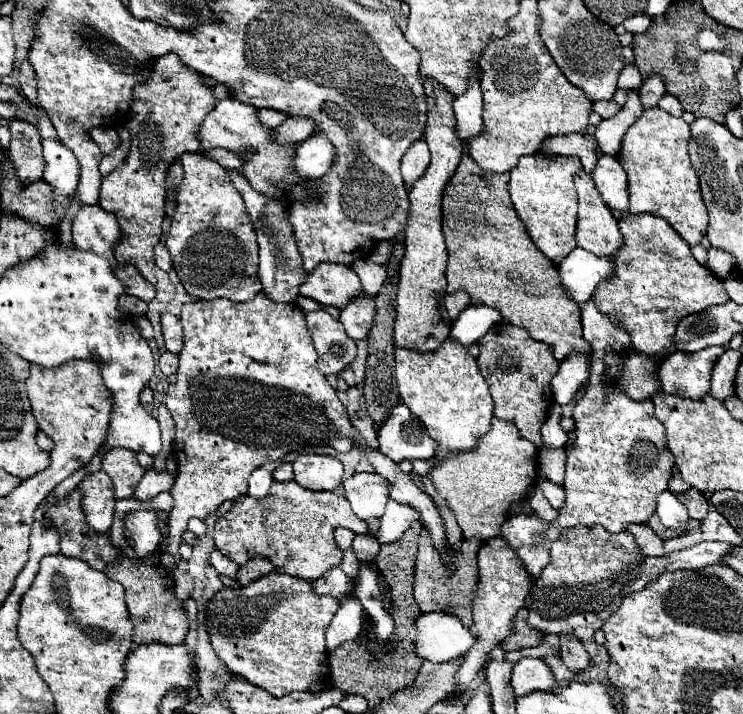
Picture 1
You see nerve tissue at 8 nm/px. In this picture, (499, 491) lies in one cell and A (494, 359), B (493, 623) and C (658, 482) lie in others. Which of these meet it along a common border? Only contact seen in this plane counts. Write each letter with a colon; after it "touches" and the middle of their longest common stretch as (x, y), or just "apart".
A: touches (518, 429)
B: touches (492, 538)
C: touches (502, 524)

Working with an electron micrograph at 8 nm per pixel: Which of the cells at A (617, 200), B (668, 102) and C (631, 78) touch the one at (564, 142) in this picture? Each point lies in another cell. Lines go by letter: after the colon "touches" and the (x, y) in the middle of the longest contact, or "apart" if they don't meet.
A: touches (596, 162)
B: apart
C: apart

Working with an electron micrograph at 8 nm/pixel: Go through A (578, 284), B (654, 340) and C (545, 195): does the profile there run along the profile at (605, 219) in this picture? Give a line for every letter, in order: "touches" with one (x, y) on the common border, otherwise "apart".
A: touches (591, 253)
B: touches (622, 239)
C: touches (577, 205)

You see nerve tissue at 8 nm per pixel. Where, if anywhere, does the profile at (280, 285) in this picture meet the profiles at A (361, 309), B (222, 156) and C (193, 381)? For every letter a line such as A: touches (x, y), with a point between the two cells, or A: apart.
A: apart
B: touches (234, 169)
C: touches (276, 300)

